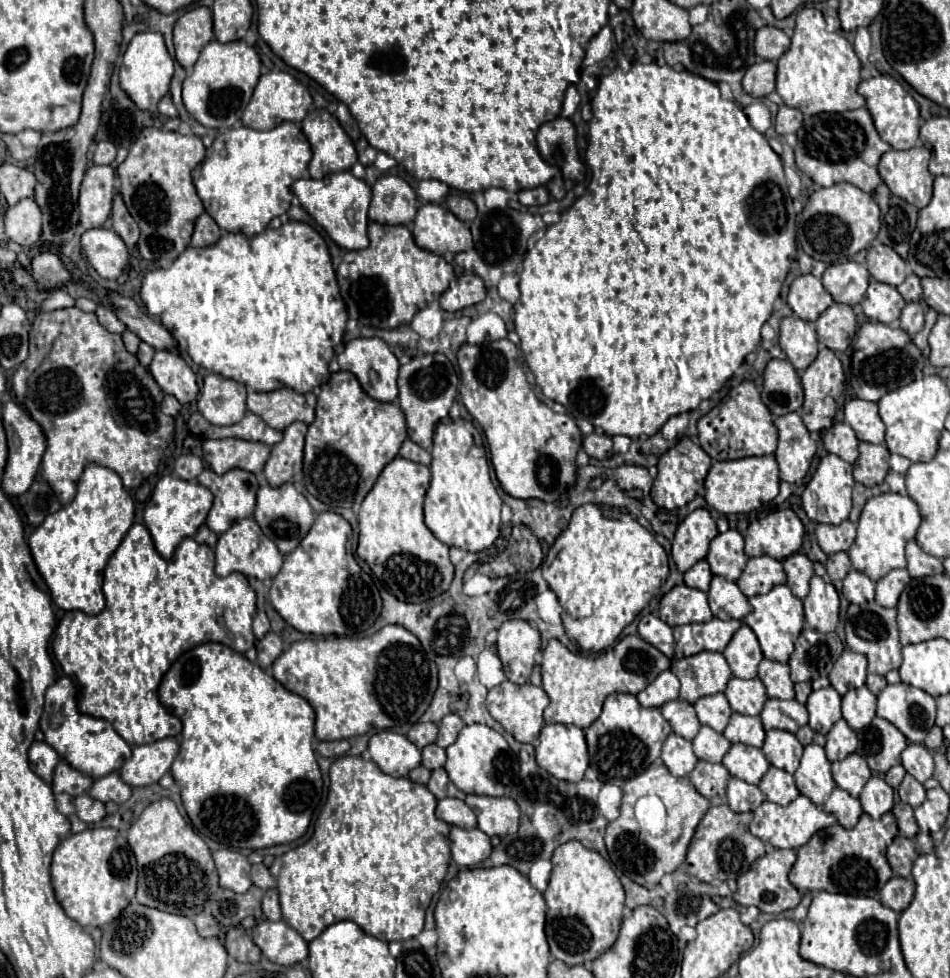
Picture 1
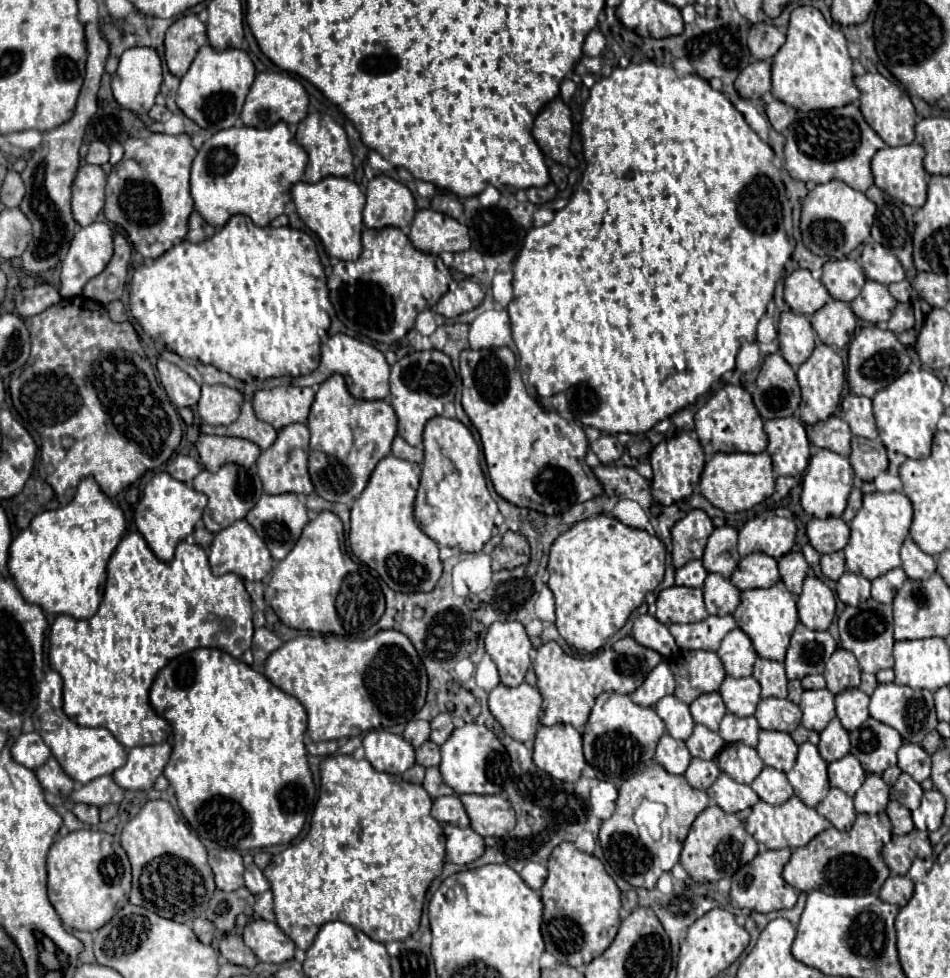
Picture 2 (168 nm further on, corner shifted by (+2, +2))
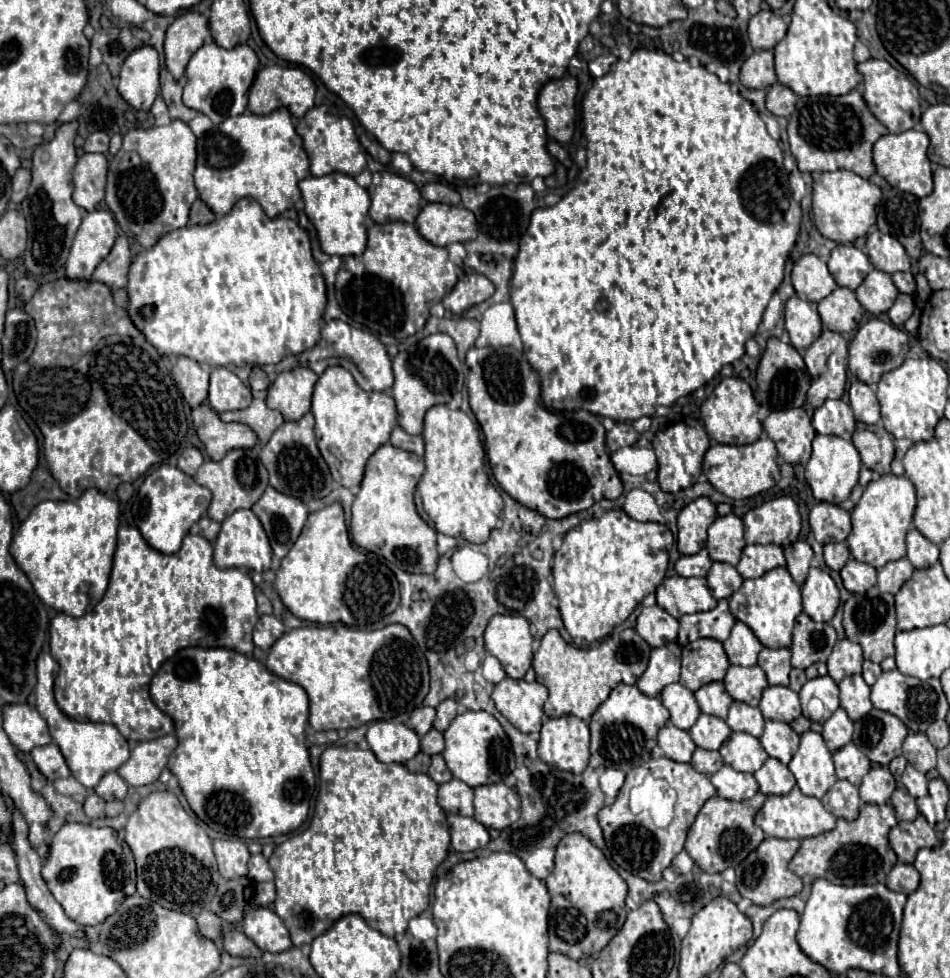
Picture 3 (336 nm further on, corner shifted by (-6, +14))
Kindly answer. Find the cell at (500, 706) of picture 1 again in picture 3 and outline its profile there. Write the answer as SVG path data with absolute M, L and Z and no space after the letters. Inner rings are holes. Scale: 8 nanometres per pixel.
M506 677L494 685L492 701L496 709L522 733L538 733L542 725L542 705L548 697L548 689L534 681L526 683L524 679Z

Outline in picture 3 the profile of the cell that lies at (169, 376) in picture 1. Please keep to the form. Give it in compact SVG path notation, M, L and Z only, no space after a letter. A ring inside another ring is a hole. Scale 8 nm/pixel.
M176 357L172 377L192 409L208 399L208 369L200 363L188 357Z

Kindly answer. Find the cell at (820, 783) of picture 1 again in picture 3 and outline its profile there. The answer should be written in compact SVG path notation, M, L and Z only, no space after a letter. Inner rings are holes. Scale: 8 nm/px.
M806 731L800 735L800 747L794 753L788 769L796 777L796 785L804 795L822 797L838 779L834 773L832 753L820 733Z

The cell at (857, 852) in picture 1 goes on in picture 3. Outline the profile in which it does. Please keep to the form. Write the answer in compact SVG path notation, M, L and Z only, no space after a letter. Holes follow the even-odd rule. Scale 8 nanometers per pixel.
M862 805L856 821L838 819L836 829L804 839L798 853L790 861L790 871L798 877L810 875L822 877L836 885L872 885L884 883L890 869L896 865L896 855L888 845L888 834L897 825L893 807L884 805Z

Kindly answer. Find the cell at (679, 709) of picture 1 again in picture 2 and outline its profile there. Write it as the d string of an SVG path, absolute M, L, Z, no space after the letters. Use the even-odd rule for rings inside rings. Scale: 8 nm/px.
M668 695L668 697L662 697L658 703L656 703L656 713L662 717L662 721L666 723L666 729L668 733L674 737L674 739L688 739L692 735L692 729L694 729L694 719L690 715L690 709L686 703L682 703L680 699L676 699L674 695Z

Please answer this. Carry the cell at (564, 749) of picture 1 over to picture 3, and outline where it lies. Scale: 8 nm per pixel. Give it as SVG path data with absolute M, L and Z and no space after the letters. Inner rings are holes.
M564 715L558 719L548 717L542 723L538 755L544 763L578 775L586 769L590 759L588 741L590 729L582 719L574 715Z

